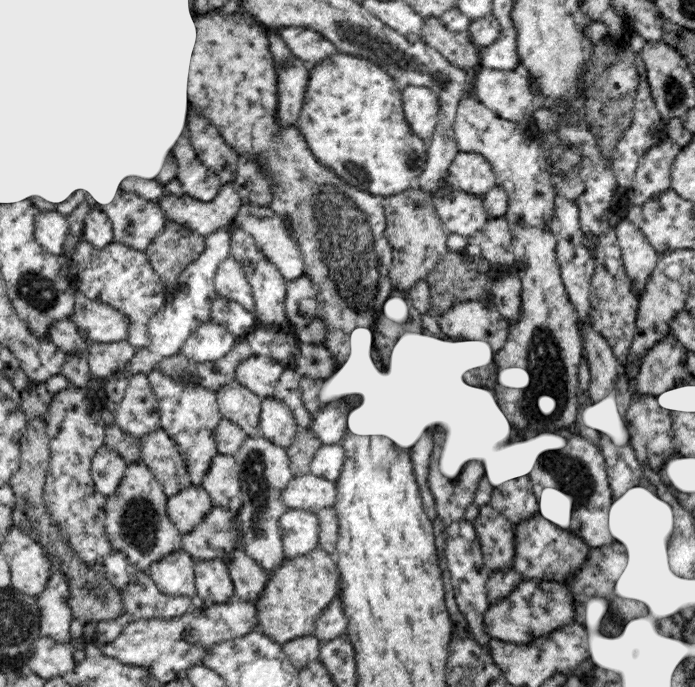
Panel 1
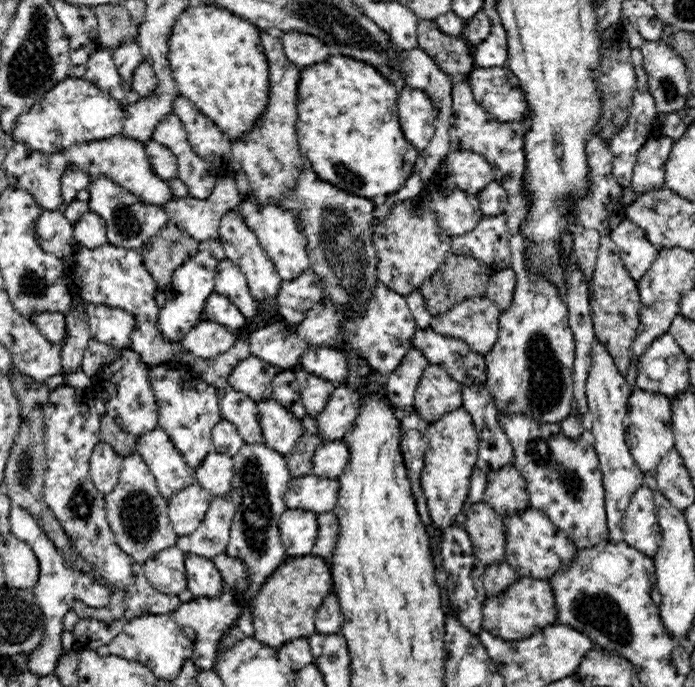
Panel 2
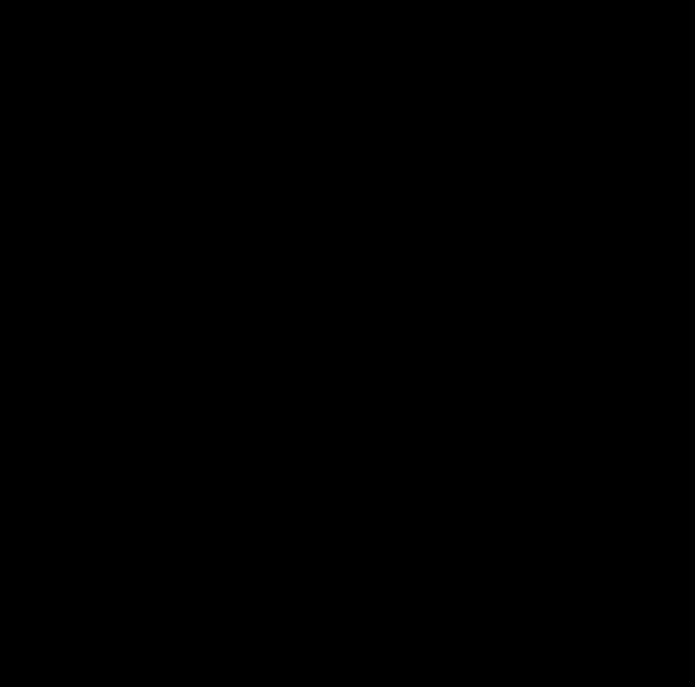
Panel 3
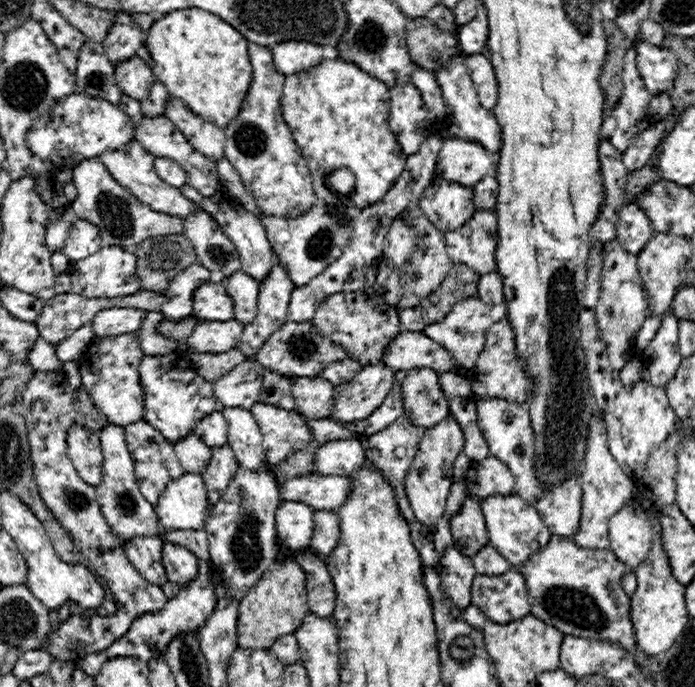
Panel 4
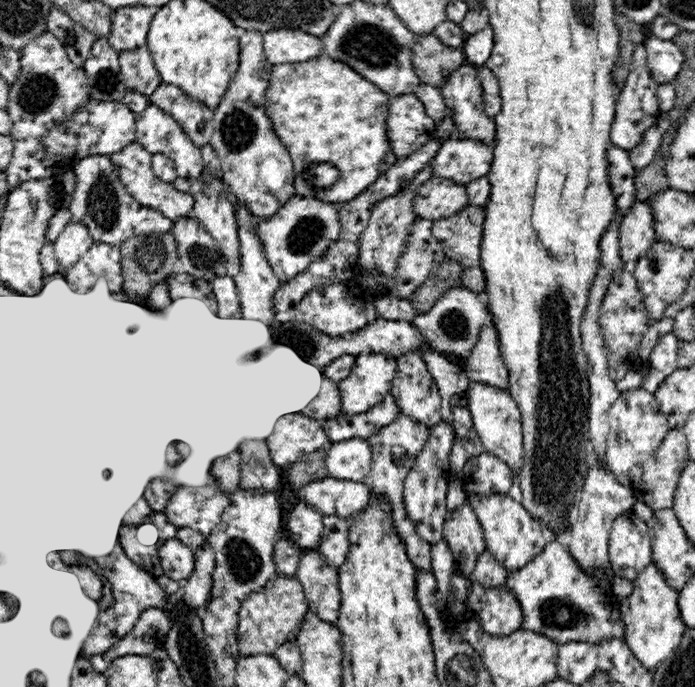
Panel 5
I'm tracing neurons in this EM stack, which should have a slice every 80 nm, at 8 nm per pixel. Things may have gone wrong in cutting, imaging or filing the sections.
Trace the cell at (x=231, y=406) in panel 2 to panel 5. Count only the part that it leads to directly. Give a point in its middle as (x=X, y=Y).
(x=259, y=474)

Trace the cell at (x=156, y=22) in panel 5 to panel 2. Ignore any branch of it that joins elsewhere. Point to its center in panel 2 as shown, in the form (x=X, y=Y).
(x=218, y=60)

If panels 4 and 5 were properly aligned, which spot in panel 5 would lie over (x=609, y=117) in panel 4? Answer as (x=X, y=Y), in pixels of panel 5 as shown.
(x=618, y=118)

